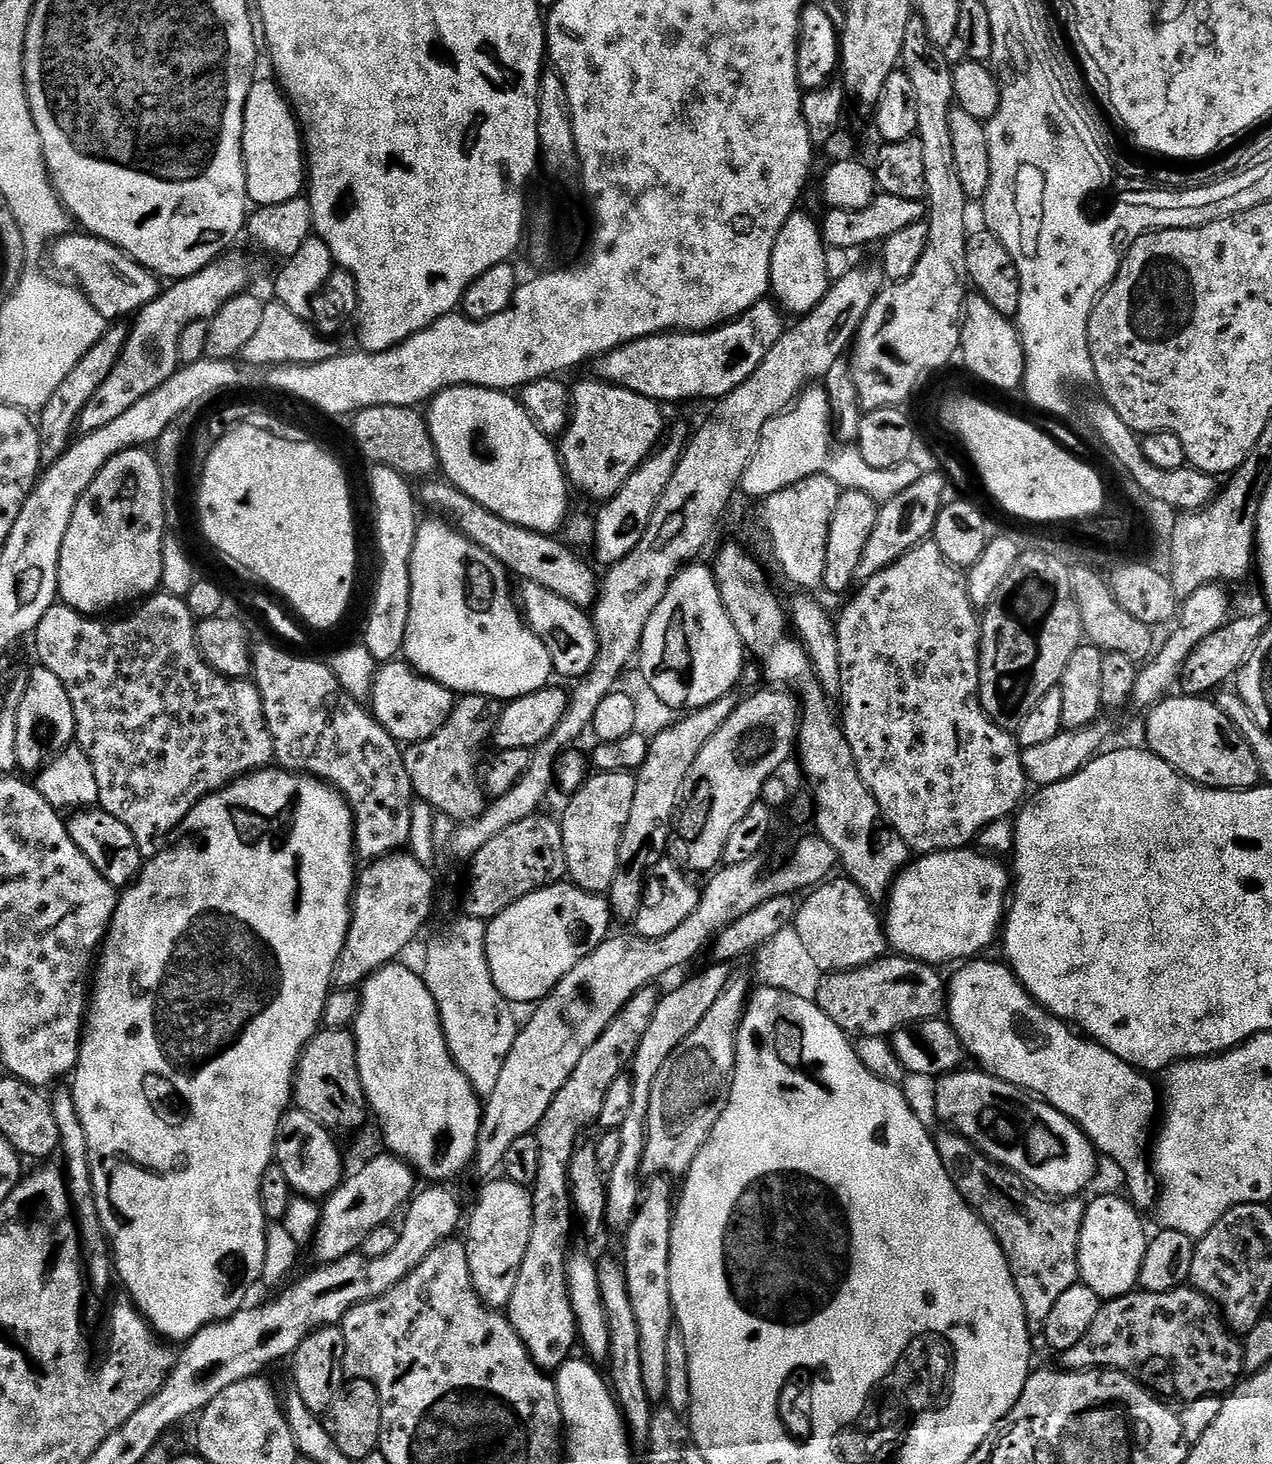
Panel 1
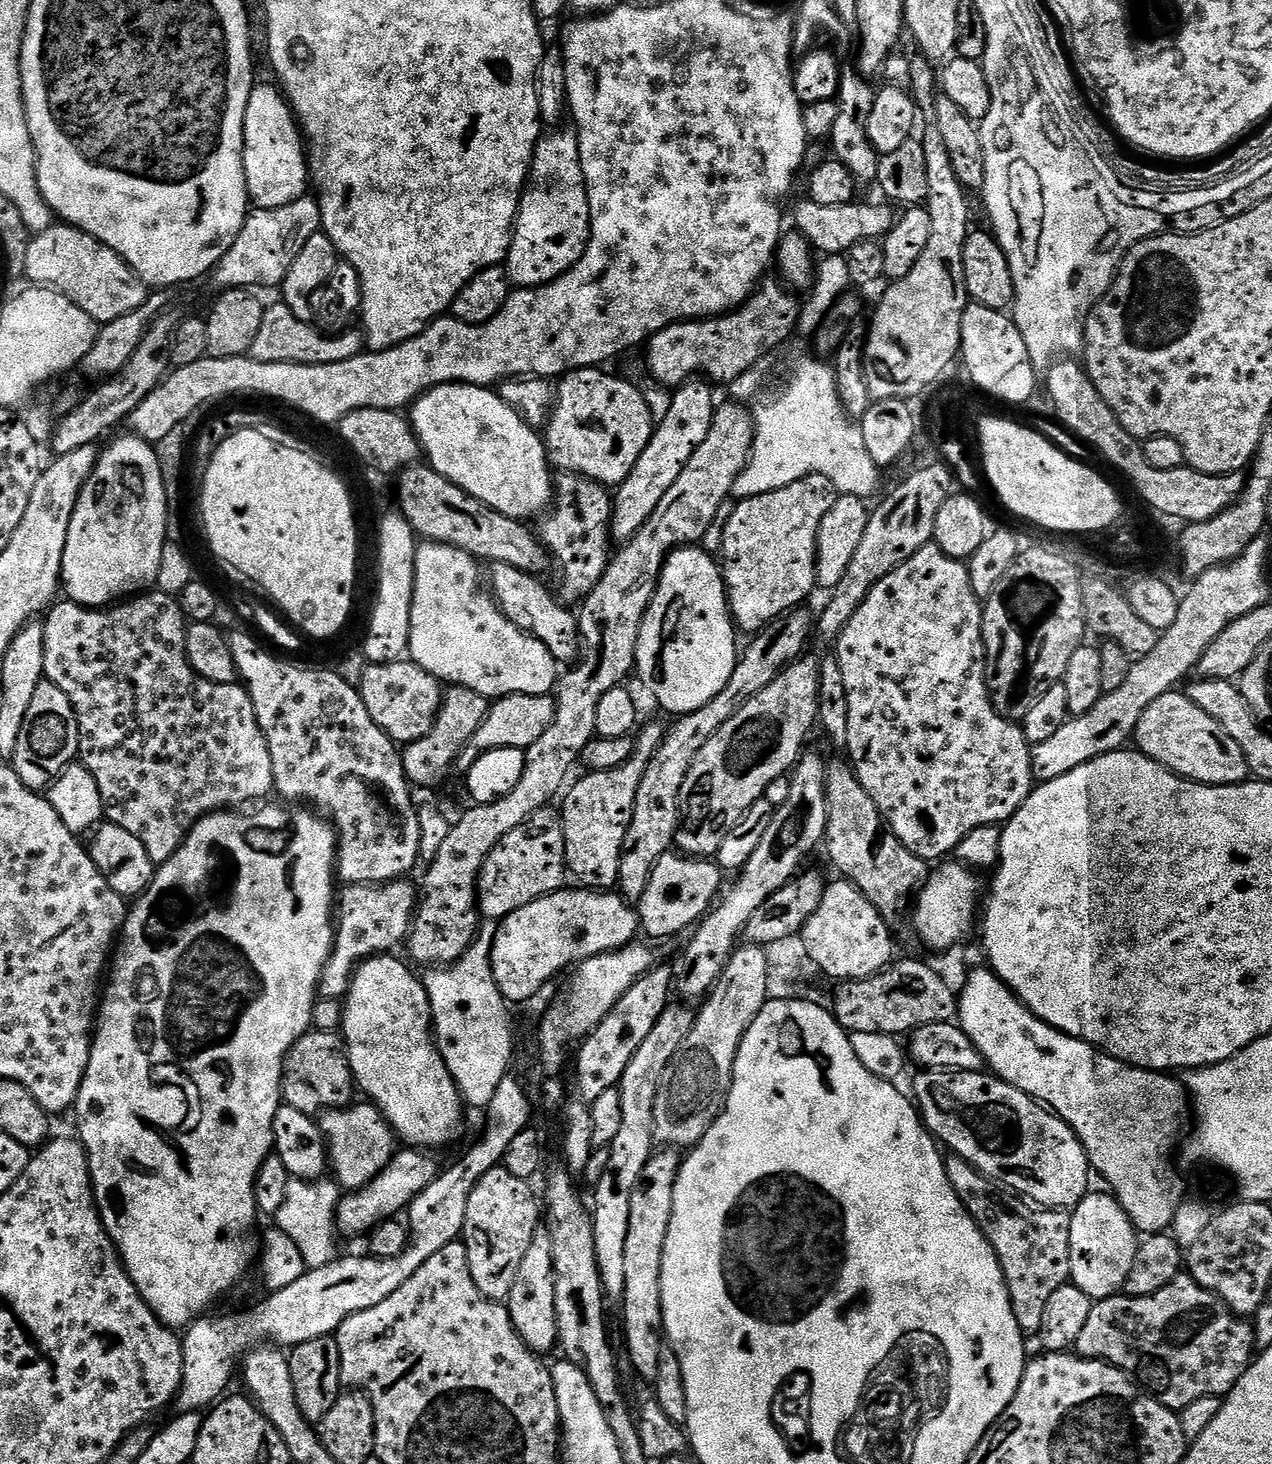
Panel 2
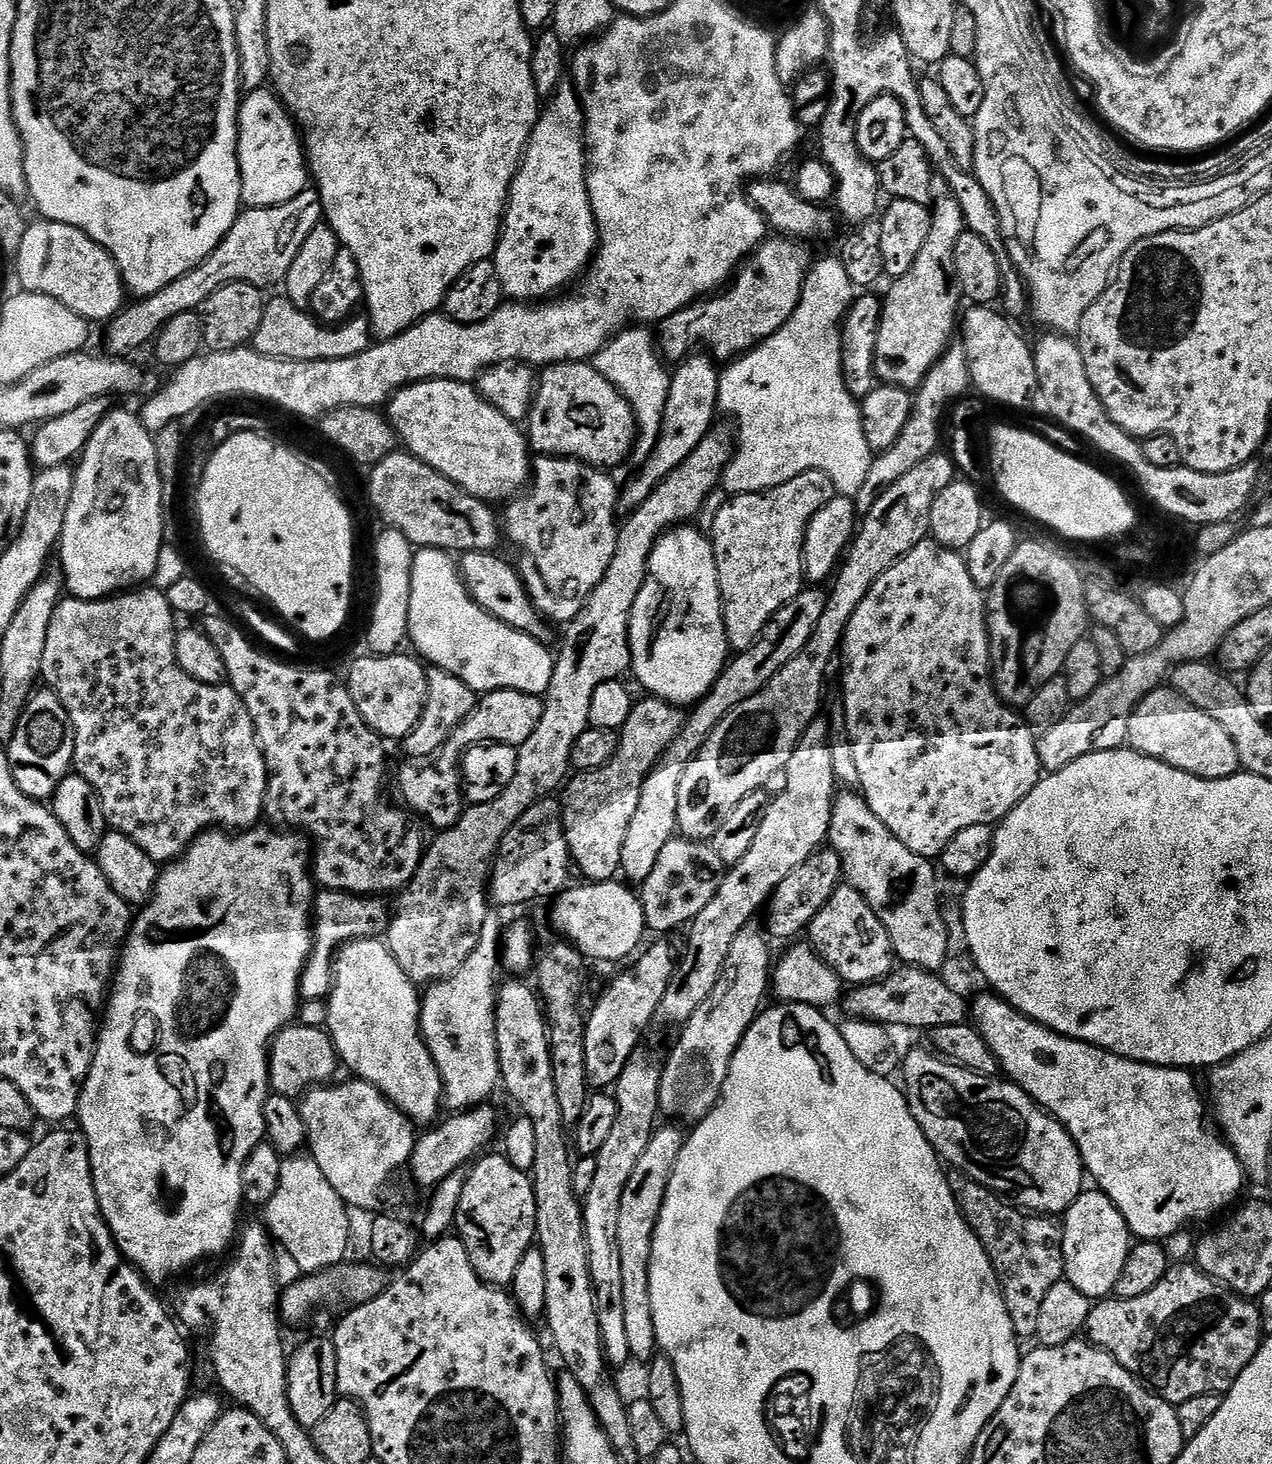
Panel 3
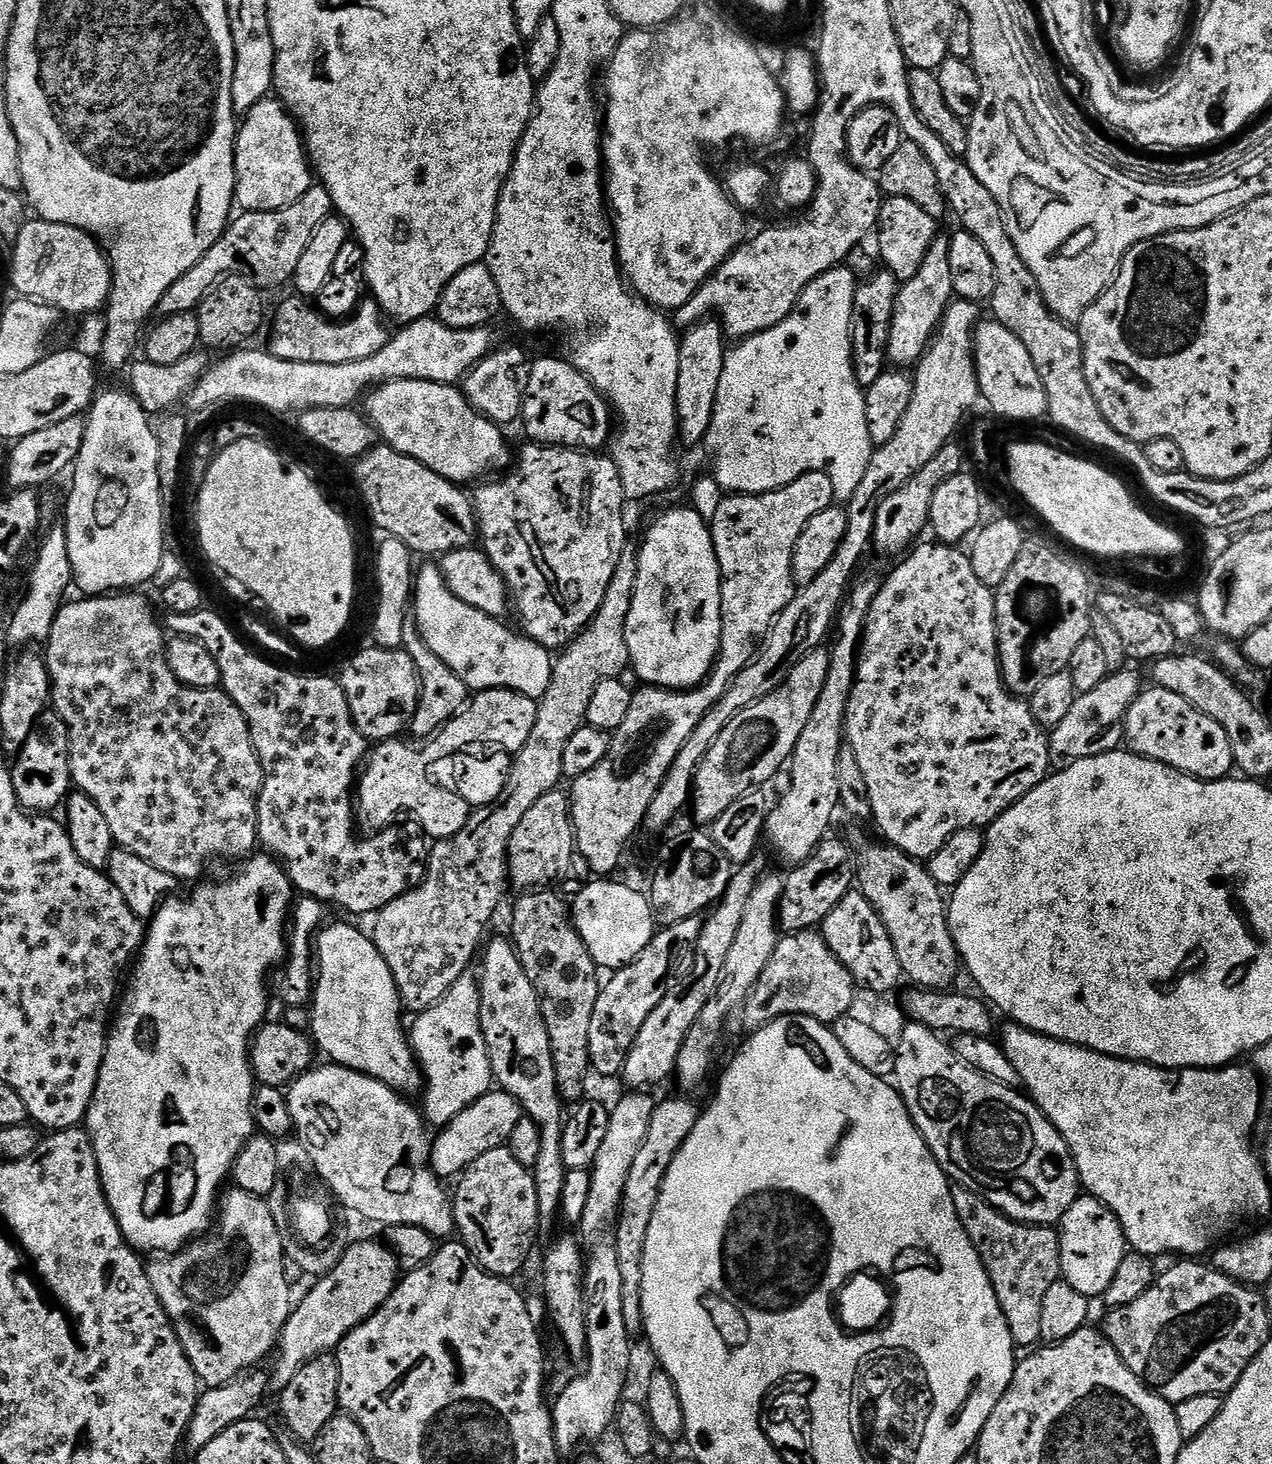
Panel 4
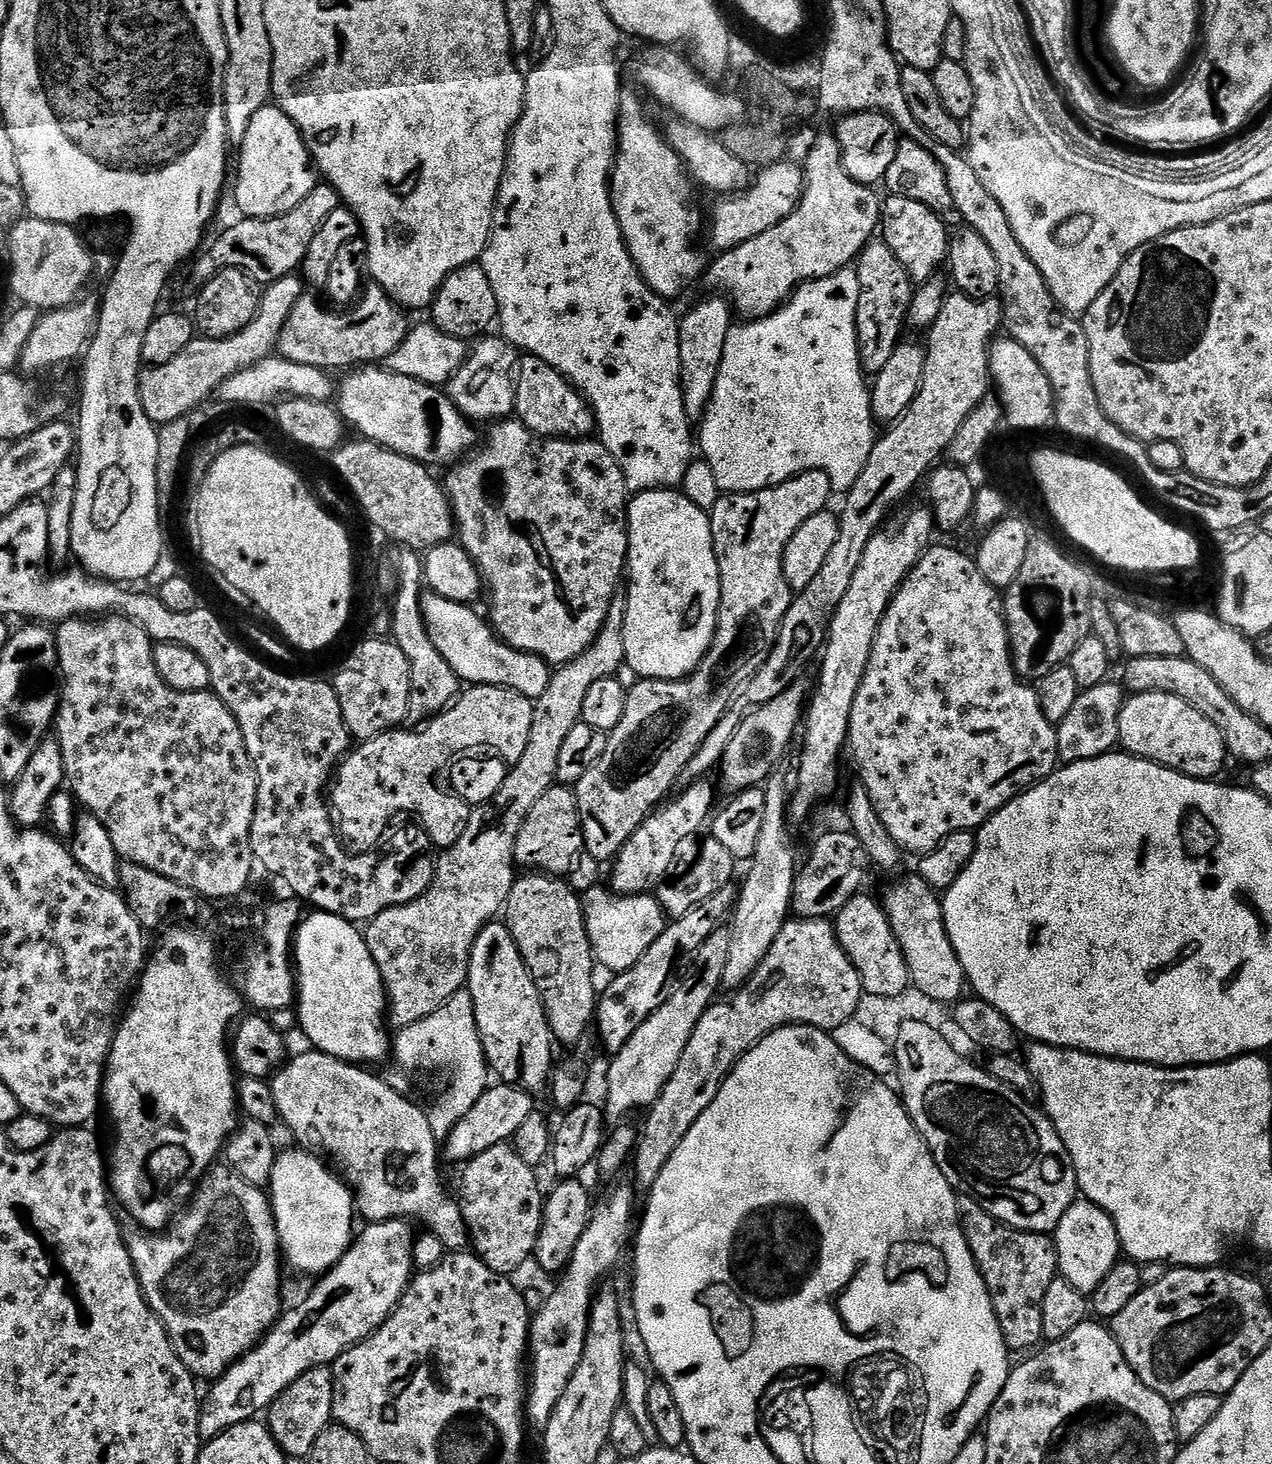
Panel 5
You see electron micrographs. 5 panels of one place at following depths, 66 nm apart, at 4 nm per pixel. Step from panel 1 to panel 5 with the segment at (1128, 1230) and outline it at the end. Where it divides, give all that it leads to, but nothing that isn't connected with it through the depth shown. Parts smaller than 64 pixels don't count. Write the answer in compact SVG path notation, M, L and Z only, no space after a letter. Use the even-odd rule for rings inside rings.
M1083 1198L1077 1199L1076 1203L1068 1207L1066 1214L1062 1214L1054 1239L1059 1275L1070 1282L1070 1286L1085 1294L1091 1294L1098 1286L1102 1286L1102 1282L1108 1277L1110 1270L1114 1270L1116 1261L1122 1256L1118 1230L1110 1214Z

